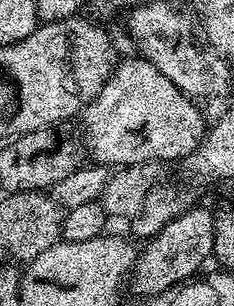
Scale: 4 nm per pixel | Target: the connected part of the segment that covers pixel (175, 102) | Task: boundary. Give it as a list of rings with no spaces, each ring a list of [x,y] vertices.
[[[136,57],[126,63],[118,62],[101,92],[84,104],[84,146],[101,165],[133,167],[136,163],[165,159],[184,160],[207,132],[207,122],[196,105],[149,60]]]

